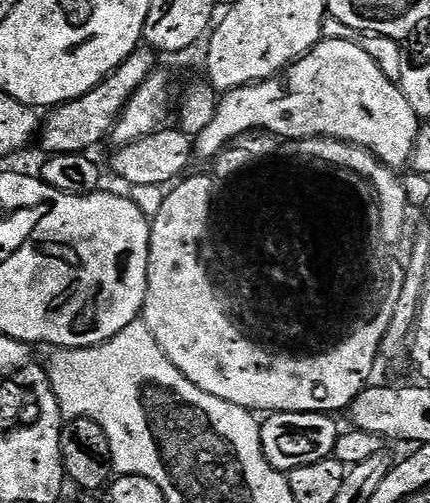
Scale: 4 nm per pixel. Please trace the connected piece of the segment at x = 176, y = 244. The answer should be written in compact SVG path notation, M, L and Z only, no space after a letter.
M204 173L186 178L167 190L167 199L165 204L161 204L161 212L150 219L147 302L143 305L142 317L157 344L161 344L165 356L169 356L169 360L173 360L178 370L189 380L193 380L193 384L197 384L201 392L209 392L209 396L217 396L217 400L229 400L229 404L237 404L252 412L265 410L264 412L334 415L335 410L346 411L351 401L372 381L375 361L380 361L381 358L381 340L385 340L385 331L389 329L387 314L383 314L379 322L371 322L367 330L359 330L359 334L355 334L355 338L351 338L347 346L339 346L335 354L327 354L327 358L311 358L311 362L267 358L263 350L247 346L247 342L243 342L243 338L239 338L239 334L235 334L235 330L227 326L227 318L223 318L223 310L219 310L219 302L215 302L215 294L211 294L211 286L207 286L207 278L203 278L199 262L195 262L195 238L203 234L203 218L209 216L207 194L211 194L211 176Z

